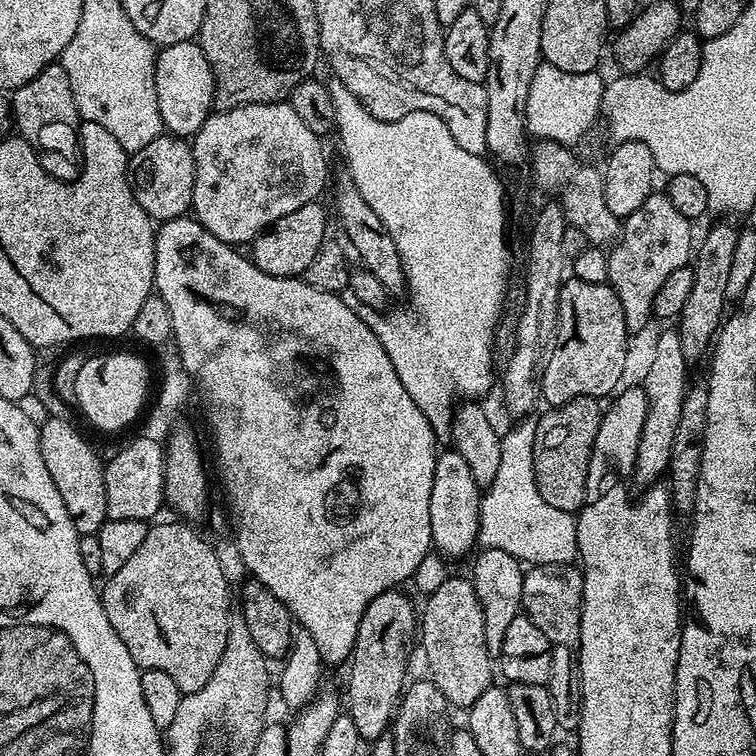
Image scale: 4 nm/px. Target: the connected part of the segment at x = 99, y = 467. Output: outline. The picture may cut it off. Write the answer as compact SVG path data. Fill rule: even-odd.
M56 414L49 415L39 429L42 462L46 462L46 470L50 470L50 478L54 486L58 486L58 494L62 494L62 506L66 506L66 514L70 514L80 535L96 534L108 519L102 459L70 421Z

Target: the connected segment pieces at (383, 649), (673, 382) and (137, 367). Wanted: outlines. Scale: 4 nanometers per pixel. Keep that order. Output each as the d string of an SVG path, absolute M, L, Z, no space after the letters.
M393 590L378 594L360 619L356 644L352 647L350 665L352 664L352 677L348 680L348 704L347 715L354 718L354 726L358 726L358 734L361 741L371 742L389 731L394 720L394 709L402 696L402 689L405 687L404 680L404 659L408 656L408 632L415 633L418 628L418 608L412 605L408 596L403 596L403 591Z
M679 331L664 332L656 340L656 349L652 352L652 361L648 364L648 373L644 376L642 387L648 395L648 413L642 426L642 438L638 442L636 455L635 479L640 479L644 486L657 483L659 476L668 471L668 463L674 450L674 434L678 430L678 418L682 418L684 393L690 387L688 380L690 361L682 354L682 338Z
M104 352L101 356L89 355L86 366L78 370L76 383L76 404L84 411L84 416L96 428L104 432L116 432L127 424L132 424L140 416L144 403L148 400L148 364L132 352Z

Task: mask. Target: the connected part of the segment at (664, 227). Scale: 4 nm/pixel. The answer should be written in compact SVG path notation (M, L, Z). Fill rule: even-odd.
M666 194L648 196L634 214L623 217L620 239L611 245L608 252L608 283L622 302L622 314L629 334L642 331L648 320L653 319L654 294L662 290L662 282L666 282L674 270L685 267L693 259L692 228L693 221L680 214Z

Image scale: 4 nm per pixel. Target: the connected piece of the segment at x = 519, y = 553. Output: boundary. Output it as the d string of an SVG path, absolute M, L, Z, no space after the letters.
M524 418L509 436L503 437L504 467L498 470L492 487L483 493L480 502L481 545L506 550L518 561L533 564L567 564L577 559L576 516L571 512L554 510L538 494L534 478L532 443L536 420Z

